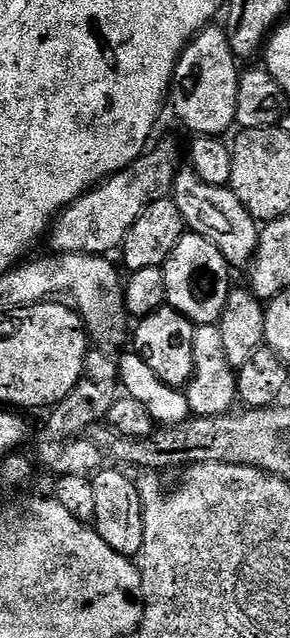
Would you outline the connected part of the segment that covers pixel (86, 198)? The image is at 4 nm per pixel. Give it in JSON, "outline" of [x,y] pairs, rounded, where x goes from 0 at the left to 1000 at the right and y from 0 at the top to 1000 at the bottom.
{"outline":[[[572,223],[559,229],[503,240],[469,254],[431,263],[428,268],[379,276],[376,281],[317,295],[293,306],[272,307],[241,320],[197,343],[193,353],[172,367],[183,389],[197,397],[231,400],[369,400],[379,393],[403,393],[438,370],[438,361],[469,348],[479,335],[531,313],[562,312],[566,304],[597,299],[593,268],[586,270],[586,249],[607,241],[603,229]]]}

